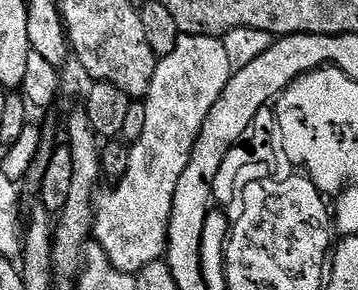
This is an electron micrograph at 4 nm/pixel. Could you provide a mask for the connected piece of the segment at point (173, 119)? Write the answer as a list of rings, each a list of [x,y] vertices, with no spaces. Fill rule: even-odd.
[[[180,35],[173,54],[156,63],[153,82],[145,97],[145,130],[141,138],[130,145],[129,166],[114,185],[115,192],[104,187],[94,202],[94,243],[109,254],[109,262],[113,262],[117,270],[138,274],[152,260],[166,257],[177,182],[181,182],[181,174],[185,174],[185,166],[189,166],[199,131],[232,75],[229,57],[218,36]]]

